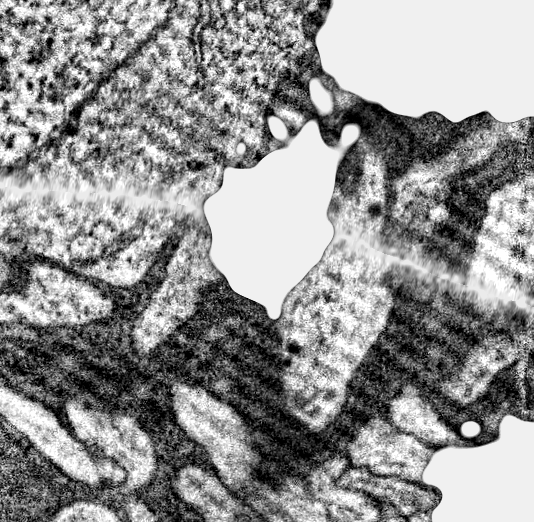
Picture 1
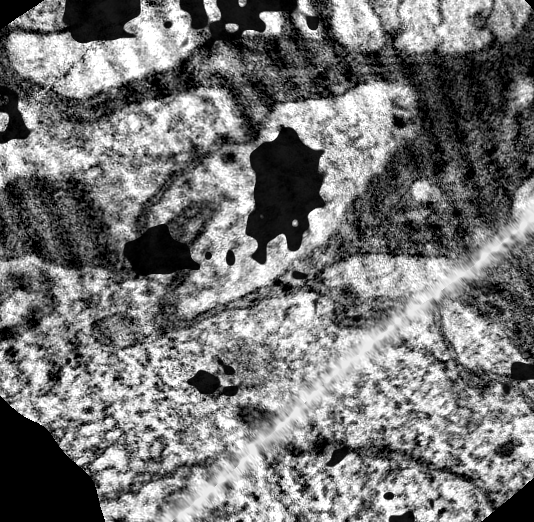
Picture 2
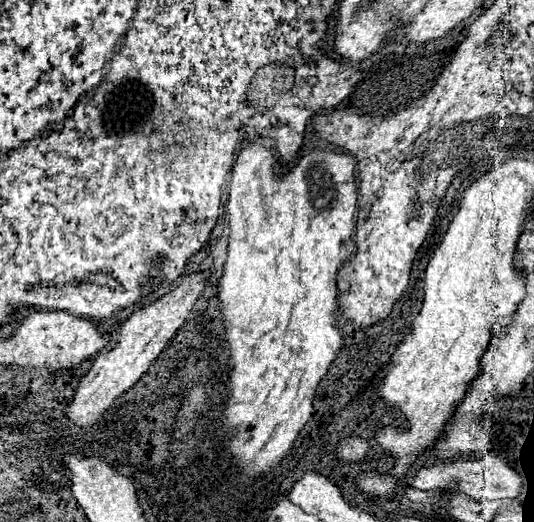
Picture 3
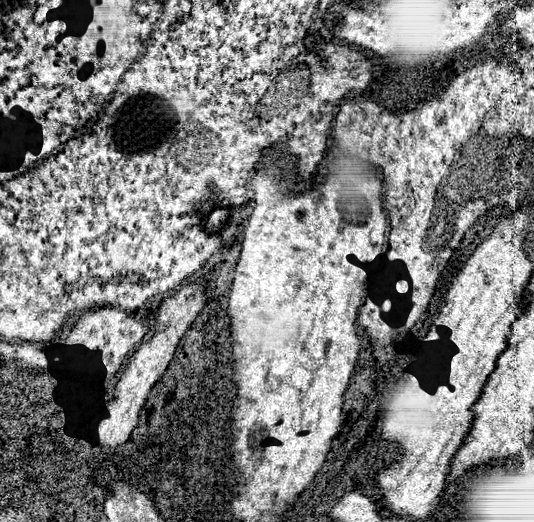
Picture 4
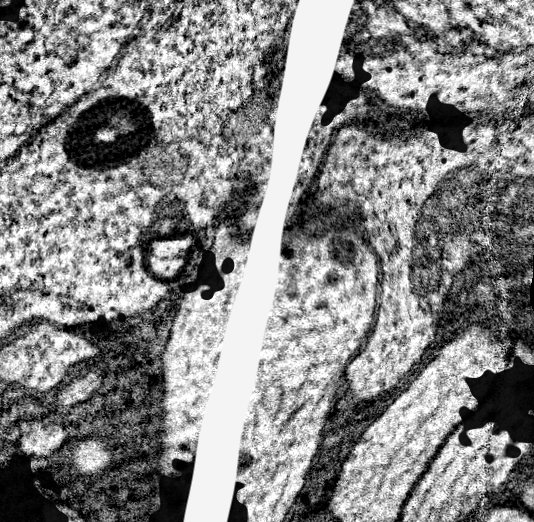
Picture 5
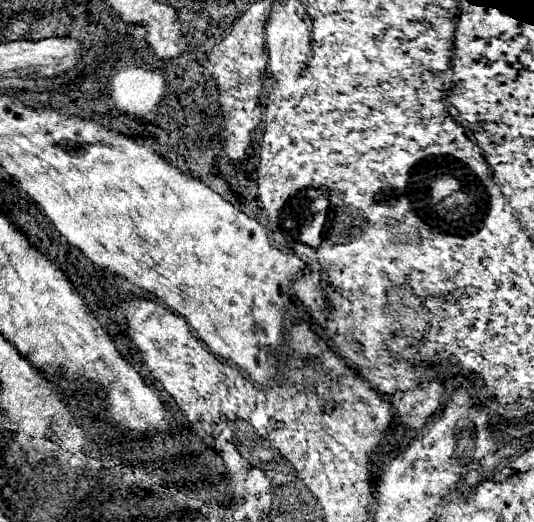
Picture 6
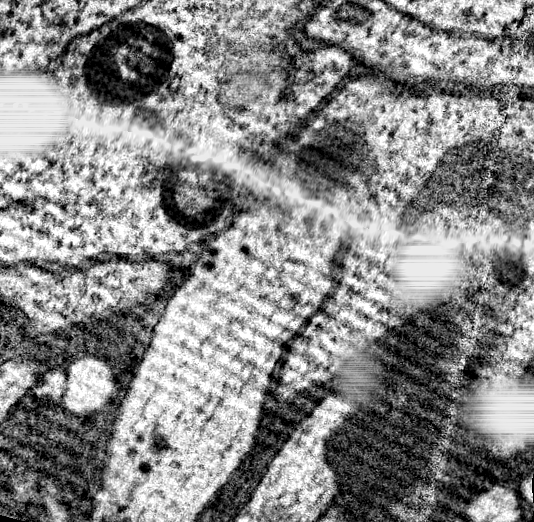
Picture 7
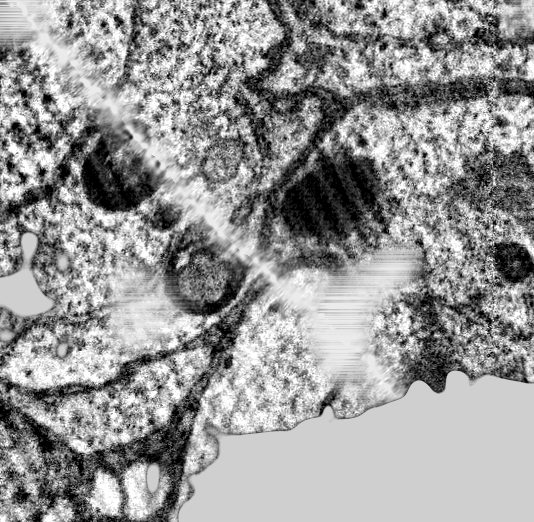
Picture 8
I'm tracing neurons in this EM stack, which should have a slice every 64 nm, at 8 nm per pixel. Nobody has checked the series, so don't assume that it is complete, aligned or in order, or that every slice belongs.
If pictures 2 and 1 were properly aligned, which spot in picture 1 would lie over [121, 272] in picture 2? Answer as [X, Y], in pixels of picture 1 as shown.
[355, 107]

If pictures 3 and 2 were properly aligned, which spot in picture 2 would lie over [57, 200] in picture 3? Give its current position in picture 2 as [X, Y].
[371, 396]

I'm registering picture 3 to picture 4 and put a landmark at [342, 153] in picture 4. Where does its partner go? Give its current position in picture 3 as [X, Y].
[315, 150]

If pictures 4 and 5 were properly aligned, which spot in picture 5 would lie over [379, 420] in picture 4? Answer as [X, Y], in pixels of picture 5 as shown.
[352, 451]

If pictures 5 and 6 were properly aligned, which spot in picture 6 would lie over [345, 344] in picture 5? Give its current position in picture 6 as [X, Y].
[206, 321]

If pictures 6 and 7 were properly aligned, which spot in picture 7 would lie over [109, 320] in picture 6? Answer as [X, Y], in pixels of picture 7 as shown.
[317, 387]

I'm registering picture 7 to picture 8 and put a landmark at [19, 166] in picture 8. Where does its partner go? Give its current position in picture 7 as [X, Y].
[25, 36]

